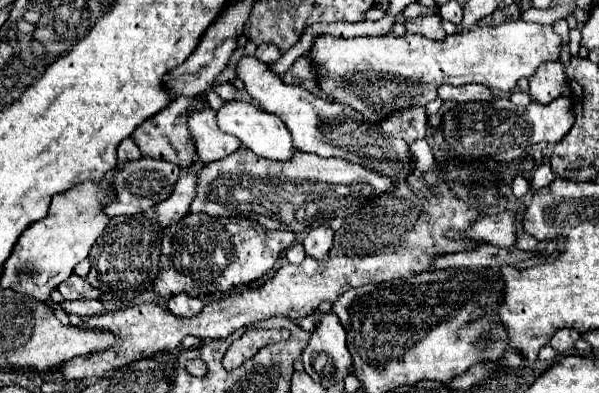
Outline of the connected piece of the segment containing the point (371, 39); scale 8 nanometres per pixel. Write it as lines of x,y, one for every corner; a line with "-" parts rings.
525,20
505,22
499,26
475,26
463,34
451,34
443,42
429,40
419,34
405,36
361,36
361,38
333,38
321,36
315,40
309,56
315,60
321,76
321,88
335,96
335,102
361,110
367,120
383,120
387,114
407,108
407,106
425,106
437,98
437,88
443,84
465,86
465,84
485,84
501,92
511,92
521,78
531,78
537,68
545,62
559,62
559,52
563,38
555,34
553,26
529,24

